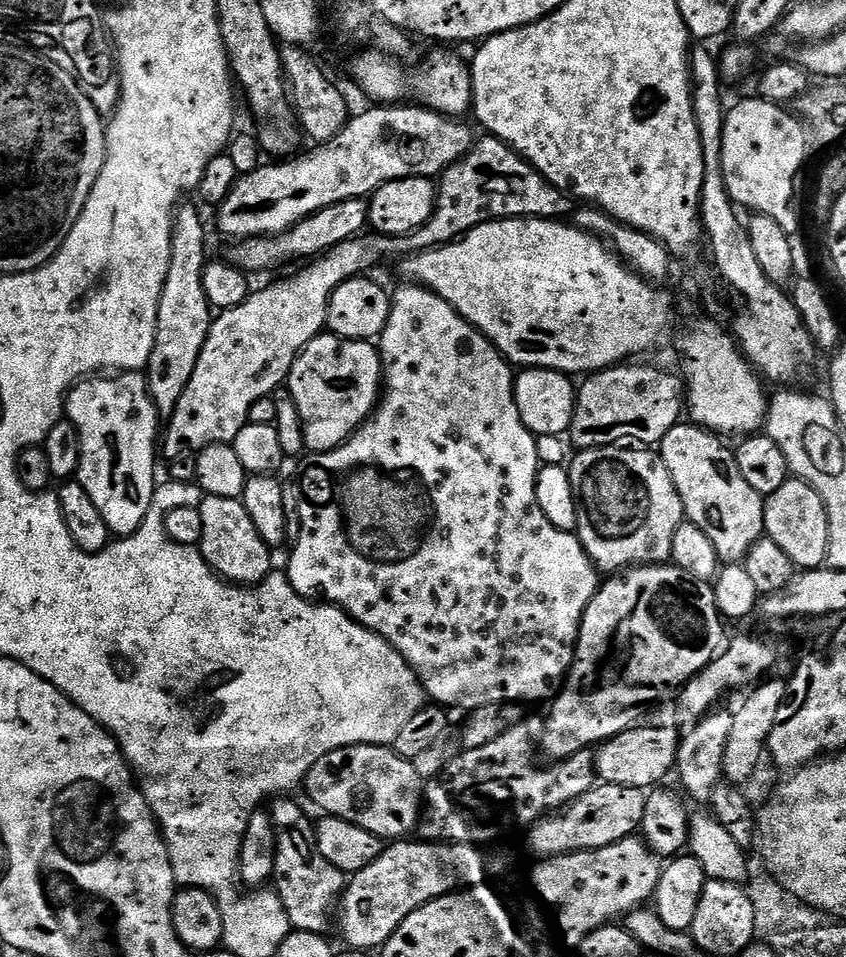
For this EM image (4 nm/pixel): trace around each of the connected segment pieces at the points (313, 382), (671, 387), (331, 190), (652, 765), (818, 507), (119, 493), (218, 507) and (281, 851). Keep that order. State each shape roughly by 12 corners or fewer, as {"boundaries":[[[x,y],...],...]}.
{"boundaries":[[[315,336],[286,387],[309,453],[356,433],[382,396],[367,340]],[[644,362],[591,373],[577,449],[656,446],[681,423],[679,375]],[[368,106],[330,142],[245,172],[233,241],[276,236],[472,149],[460,118]],[[629,727],[599,745],[603,783],[651,789],[676,767],[675,728]],[[790,478],[764,501],[764,531],[800,570],[828,558],[824,500]],[[140,372],[72,386],[80,484],[113,537],[156,493],[158,413]],[[204,496],[198,547],[216,575],[263,582],[274,552],[244,503]],[[292,798],[270,808],[274,891],[298,932],[327,933],[346,887]]]}

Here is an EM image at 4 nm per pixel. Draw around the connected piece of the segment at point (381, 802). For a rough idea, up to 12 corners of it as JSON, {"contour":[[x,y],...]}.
{"contour":[[391,747],[326,754],[303,791],[321,813],[395,842],[422,819],[422,781]]}

